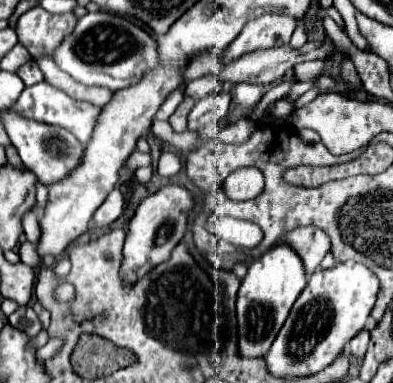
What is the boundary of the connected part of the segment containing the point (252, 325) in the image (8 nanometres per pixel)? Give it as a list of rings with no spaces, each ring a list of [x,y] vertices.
[[[276,246],[256,260],[246,278],[240,284],[236,300],[236,318],[238,318],[238,354],[244,358],[260,358],[270,350],[278,330],[282,328],[288,312],[300,292],[304,290],[308,276],[304,272],[302,260],[288,246]]]

